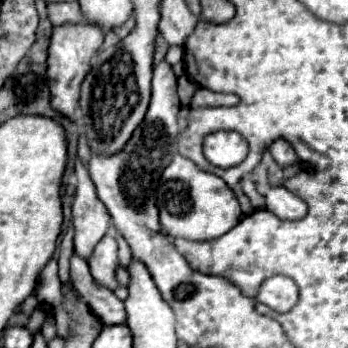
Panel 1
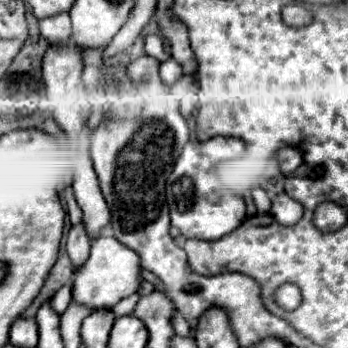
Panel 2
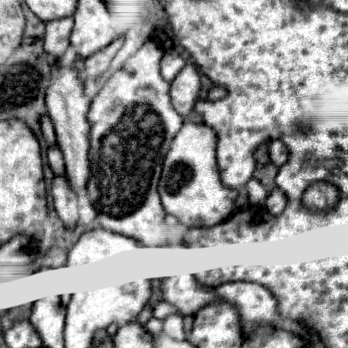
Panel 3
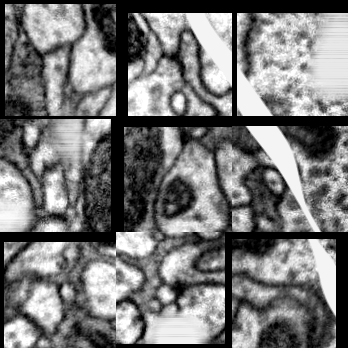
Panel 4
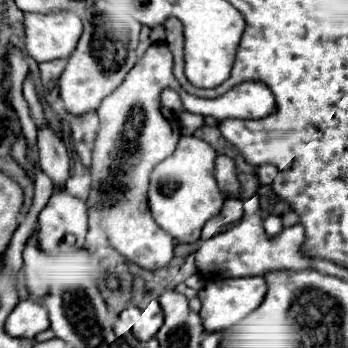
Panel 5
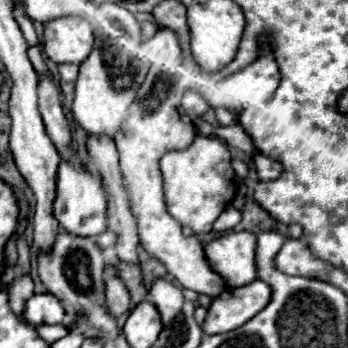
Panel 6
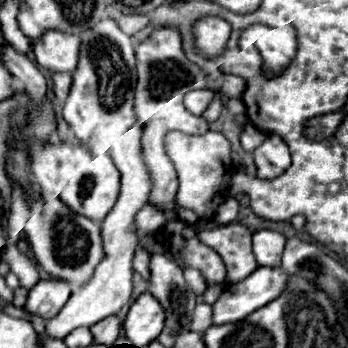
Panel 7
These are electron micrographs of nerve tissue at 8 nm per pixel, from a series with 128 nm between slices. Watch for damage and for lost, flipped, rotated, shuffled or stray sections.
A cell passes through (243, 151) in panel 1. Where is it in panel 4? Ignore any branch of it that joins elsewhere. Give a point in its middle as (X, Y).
(191, 212)

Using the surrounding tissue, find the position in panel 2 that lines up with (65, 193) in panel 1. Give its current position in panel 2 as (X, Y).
(70, 193)

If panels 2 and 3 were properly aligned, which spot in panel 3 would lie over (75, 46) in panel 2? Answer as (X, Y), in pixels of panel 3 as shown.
(78, 36)

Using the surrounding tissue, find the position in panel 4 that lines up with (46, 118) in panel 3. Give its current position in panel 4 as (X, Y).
(36, 145)

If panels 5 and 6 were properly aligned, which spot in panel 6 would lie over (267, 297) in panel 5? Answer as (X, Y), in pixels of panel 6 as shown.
(264, 307)

